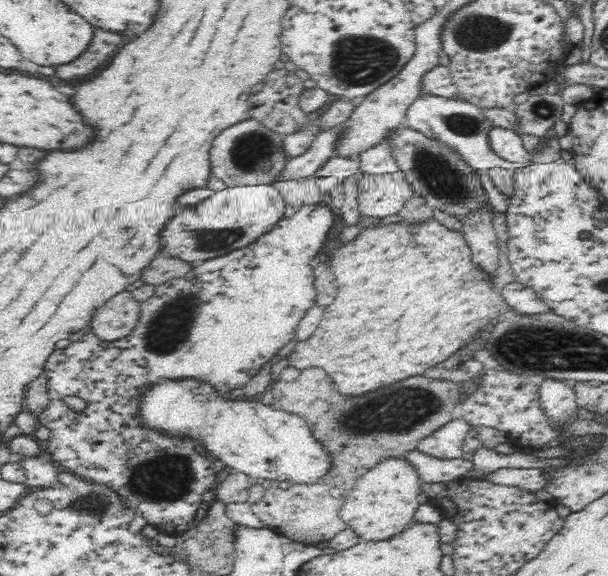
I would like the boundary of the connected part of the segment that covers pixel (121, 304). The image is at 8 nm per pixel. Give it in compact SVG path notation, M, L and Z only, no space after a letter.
M122 291L99 307L88 330L102 341L118 341L130 335L140 315L140 302Z

